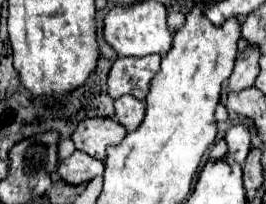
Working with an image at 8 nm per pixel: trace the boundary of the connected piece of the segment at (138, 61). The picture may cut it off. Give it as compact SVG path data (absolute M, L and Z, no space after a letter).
M150 54L142 58L118 58L108 74L108 94L120 98L132 94L138 100L144 100L152 78L160 70L160 54Z

